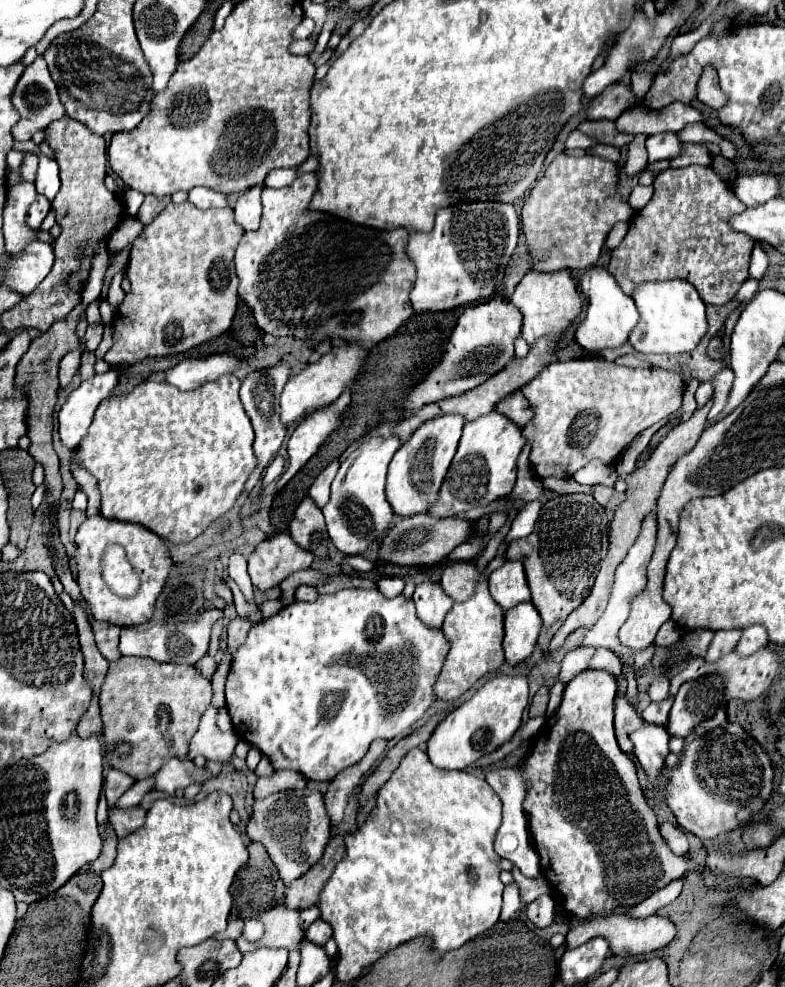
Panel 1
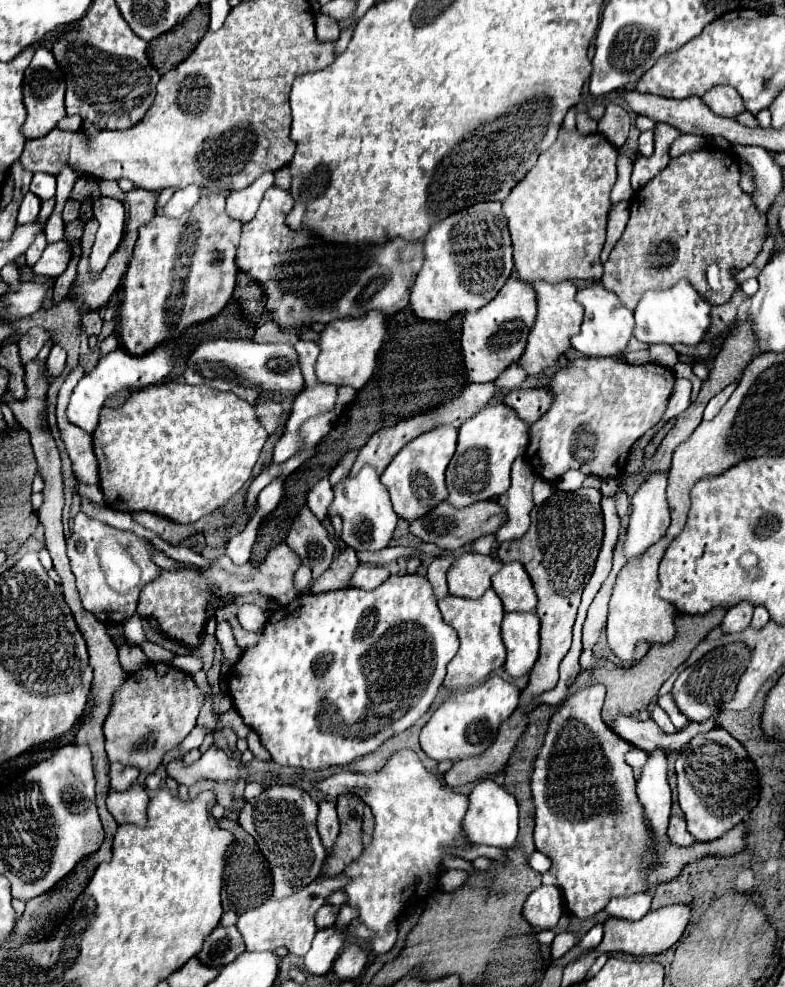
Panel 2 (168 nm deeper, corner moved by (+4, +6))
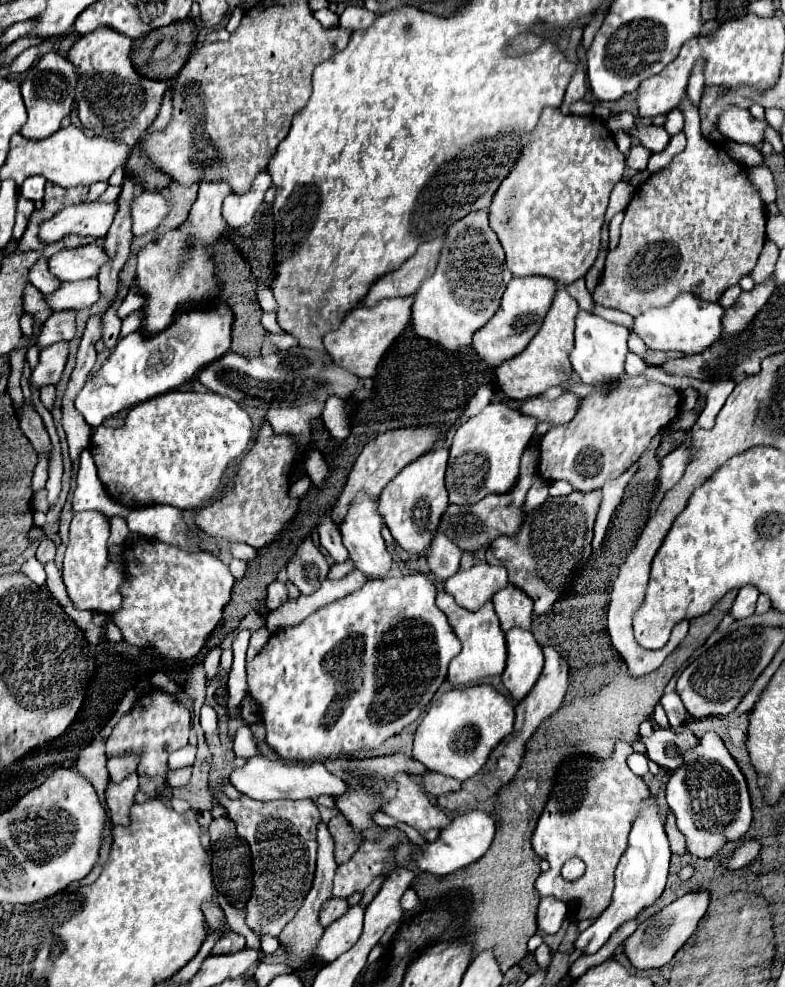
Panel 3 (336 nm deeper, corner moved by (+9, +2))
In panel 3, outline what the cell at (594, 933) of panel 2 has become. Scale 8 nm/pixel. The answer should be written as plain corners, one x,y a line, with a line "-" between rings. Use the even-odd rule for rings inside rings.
649,795
647,799
643,799
639,815
631,827
629,833
629,845
627,851
623,853
617,871
615,871
615,893
613,893
613,901
611,905
601,913
601,917
597,921
591,923
589,929
585,929
577,941
575,947
585,951
585,953
597,953
607,939
611,937
611,933
625,921
633,919
639,915
639,911
643,911
645,907
653,905
659,895
665,889
665,881
667,881
667,869
669,869
669,859
671,859
671,851
669,851
669,841
665,835
665,827
663,827
663,819
659,815
659,805
657,805
657,797

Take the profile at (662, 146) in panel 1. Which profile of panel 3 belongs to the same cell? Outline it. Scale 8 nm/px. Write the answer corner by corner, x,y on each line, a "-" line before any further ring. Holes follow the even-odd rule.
633,145
631,151
629,151
629,157
627,157
627,165
635,171
643,171
647,169
647,161
651,157
651,151
643,145

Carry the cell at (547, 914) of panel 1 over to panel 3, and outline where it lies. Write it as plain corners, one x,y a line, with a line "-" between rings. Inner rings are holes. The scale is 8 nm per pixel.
541,897
537,907
537,929
541,933
557,933
567,915
567,905
557,897

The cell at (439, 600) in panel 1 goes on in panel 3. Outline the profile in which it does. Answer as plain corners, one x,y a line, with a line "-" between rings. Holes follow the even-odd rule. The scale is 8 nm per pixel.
435,535
427,553
427,563
431,573
435,575
437,581
445,581
451,575
459,571
459,559
461,559
461,549
455,547
445,535

